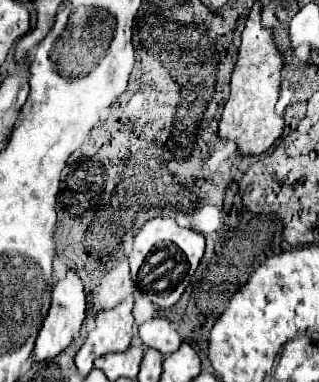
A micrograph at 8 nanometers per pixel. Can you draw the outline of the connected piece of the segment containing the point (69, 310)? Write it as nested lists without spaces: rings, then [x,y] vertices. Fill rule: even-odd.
[[[68,269],[66,277],[60,279],[52,289],[52,305],[50,305],[50,311],[48,311],[48,315],[42,323],[42,329],[38,333],[38,339],[36,339],[34,361],[48,361],[48,359],[56,357],[60,351],[64,351],[70,345],[70,341],[76,337],[76,333],[80,331],[80,325],[84,321],[84,313],[86,313],[84,285],[82,285],[78,273]]]

